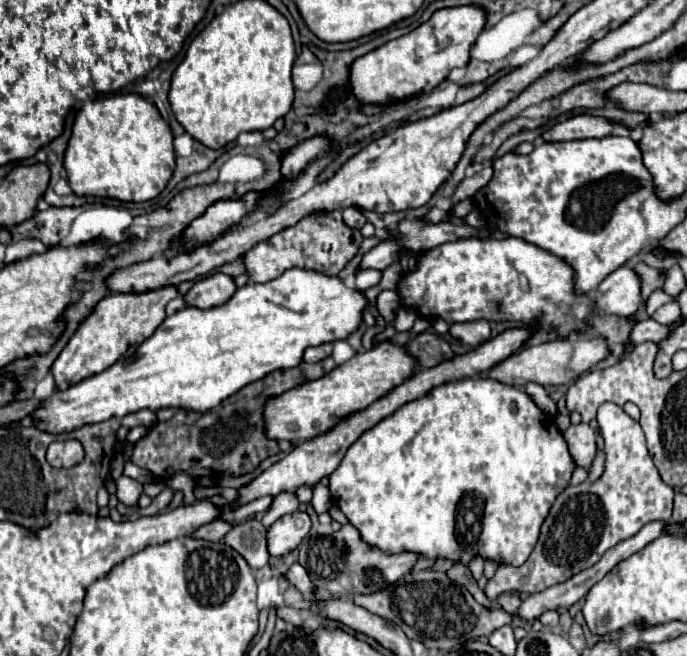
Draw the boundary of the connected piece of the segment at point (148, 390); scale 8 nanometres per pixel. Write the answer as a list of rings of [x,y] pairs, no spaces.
[[[288,269],[268,283],[248,283],[236,289],[236,293],[220,307],[184,307],[166,317],[154,335],[138,345],[132,359],[124,357],[106,371],[86,377],[64,391],[54,389],[54,393],[42,399],[38,409],[32,413],[34,425],[40,431],[60,435],[80,429],[82,425],[102,423],[110,417],[120,419],[140,409],[158,411],[160,407],[182,407],[192,411],[208,411],[240,391],[244,385],[262,379],[270,371],[298,367],[306,347],[346,339],[362,323],[362,311],[366,307],[368,303],[360,291],[348,289],[338,277],[328,277],[318,271]]]

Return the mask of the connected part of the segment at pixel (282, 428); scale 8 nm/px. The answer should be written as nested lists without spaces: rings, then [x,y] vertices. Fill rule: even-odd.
[[[382,341],[364,353],[358,351],[352,359],[334,367],[330,373],[322,375],[320,379],[306,381],[294,389],[284,391],[282,395],[266,399],[264,403],[266,437],[274,441],[312,439],[314,435],[320,435],[330,427],[334,427],[338,419],[344,419],[346,415],[352,415],[372,405],[376,399],[386,395],[390,389],[394,389],[398,383],[406,381],[416,371],[416,367],[418,367],[416,359],[390,341]],[[288,423],[298,423],[298,431],[290,433],[286,429]]]

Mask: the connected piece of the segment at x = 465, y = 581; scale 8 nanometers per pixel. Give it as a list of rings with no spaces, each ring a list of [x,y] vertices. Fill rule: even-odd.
[[[454,563],[454,567],[448,571],[448,577],[450,577],[452,581],[456,581],[456,583],[462,583],[462,585],[464,585],[472,595],[474,595],[474,599],[476,599],[478,603],[482,603],[484,607],[488,607],[488,605],[490,605],[490,601],[486,599],[484,591],[478,587],[476,579],[472,577],[472,573],[470,573],[468,565],[464,565],[464,563]]]

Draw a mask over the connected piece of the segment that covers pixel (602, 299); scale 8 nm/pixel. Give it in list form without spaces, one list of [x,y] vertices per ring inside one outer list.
[[[624,265],[610,273],[594,291],[594,313],[632,315],[640,305],[640,279],[632,267]]]

